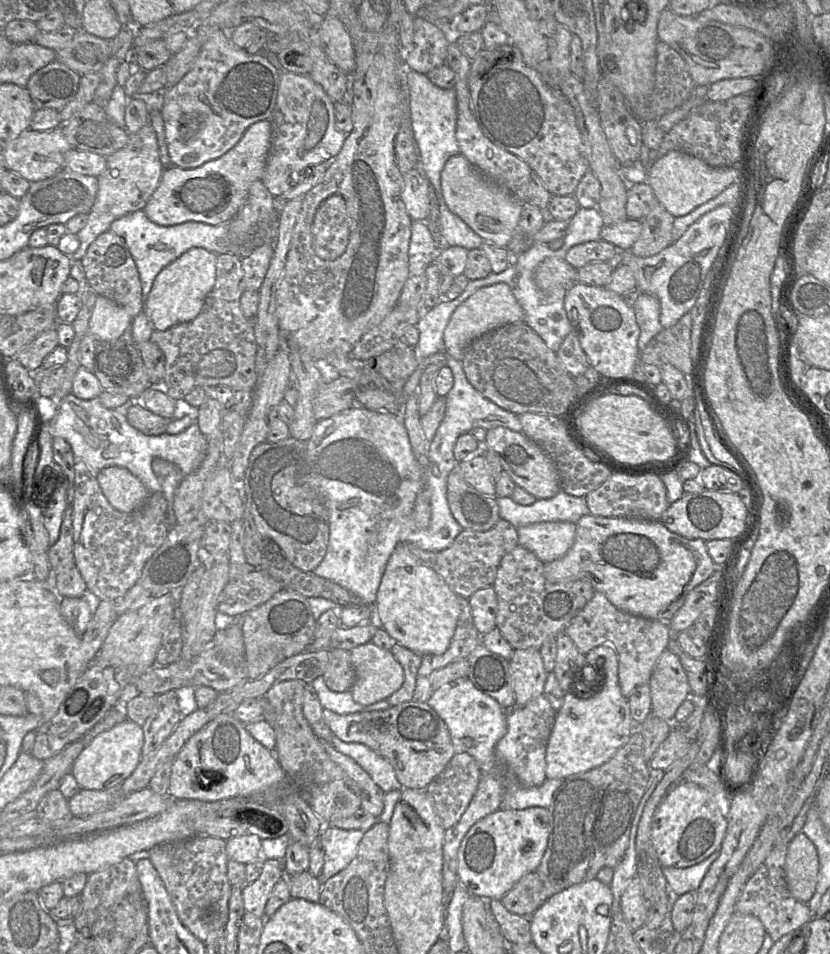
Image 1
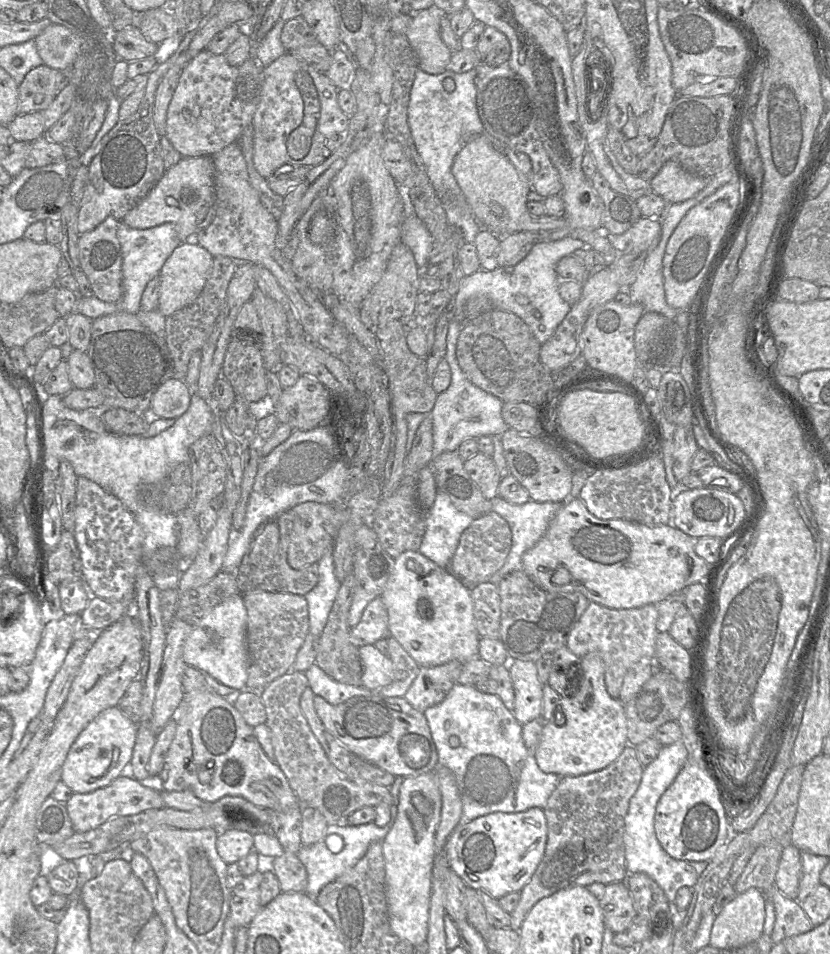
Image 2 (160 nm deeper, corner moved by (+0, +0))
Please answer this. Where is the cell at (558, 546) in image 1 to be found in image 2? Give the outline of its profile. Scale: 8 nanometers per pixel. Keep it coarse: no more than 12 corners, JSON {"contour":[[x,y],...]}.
{"contour":[[498,496],[492,511],[512,532],[509,566],[543,537],[563,503],[516,505]]}

